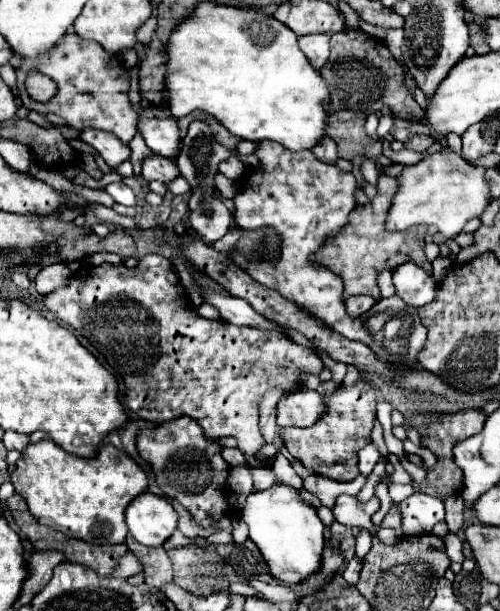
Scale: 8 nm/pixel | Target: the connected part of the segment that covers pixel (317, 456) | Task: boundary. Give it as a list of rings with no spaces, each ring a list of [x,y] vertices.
[[[357,380],[353,386],[345,388],[339,386],[333,394],[323,398],[325,412],[323,416],[309,428],[281,428],[279,436],[283,438],[285,448],[289,454],[315,474],[349,482],[359,476],[357,468],[357,452],[371,442],[371,430],[375,422],[375,406],[377,406],[377,392],[371,384]]]

